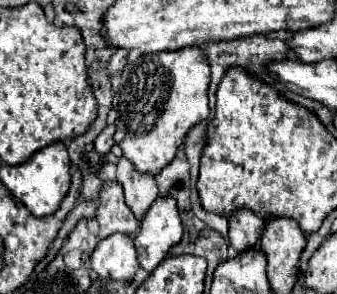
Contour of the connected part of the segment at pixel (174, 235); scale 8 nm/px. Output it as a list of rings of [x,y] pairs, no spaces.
[[[172,198],[154,200],[154,204],[140,218],[140,232],[134,238],[140,268],[152,272],[180,238],[182,224],[176,202]]]

